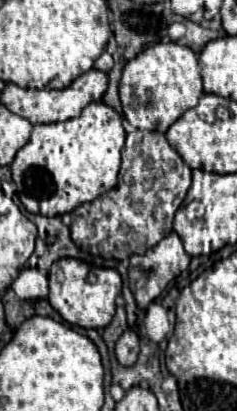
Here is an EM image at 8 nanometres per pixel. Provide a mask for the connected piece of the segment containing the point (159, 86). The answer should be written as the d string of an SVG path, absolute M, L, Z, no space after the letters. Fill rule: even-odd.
M156 43L124 65L118 93L124 117L132 127L166 133L168 127L184 111L196 107L204 95L198 57L192 49L178 43Z

